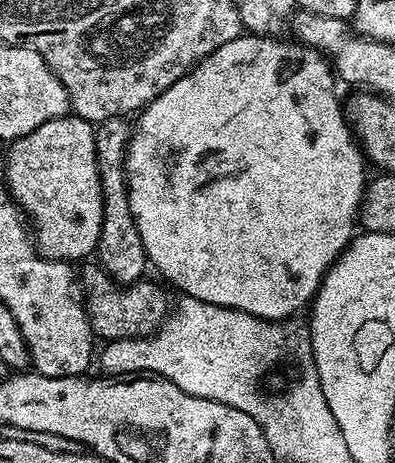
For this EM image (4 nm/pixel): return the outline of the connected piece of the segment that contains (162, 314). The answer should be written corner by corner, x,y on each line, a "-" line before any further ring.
98,272
91,277
91,297
89,293
91,331
96,338
110,343
158,334
169,317
166,293
168,290
158,280
155,282
138,279
130,283
120,283
106,272

